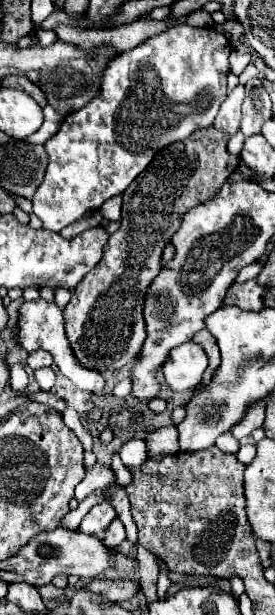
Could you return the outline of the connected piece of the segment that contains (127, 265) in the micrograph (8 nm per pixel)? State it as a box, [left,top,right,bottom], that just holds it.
[63,126,239,372]

